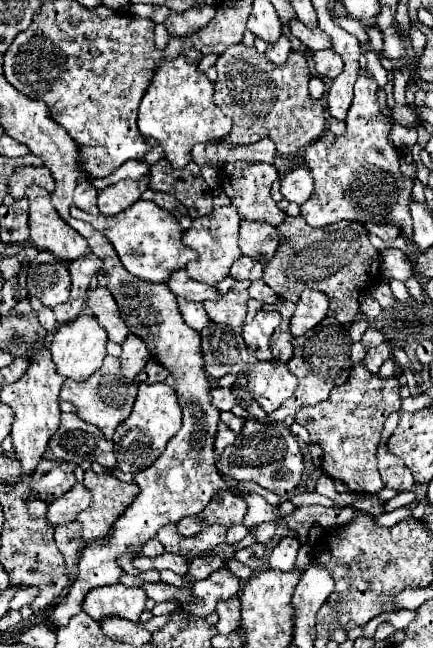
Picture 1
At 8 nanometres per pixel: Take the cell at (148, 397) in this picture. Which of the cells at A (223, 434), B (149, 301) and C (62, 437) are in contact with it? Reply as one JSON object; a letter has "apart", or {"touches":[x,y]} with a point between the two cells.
{"A":"apart","B":{"touches":[171,436]},"C":{"touches":[116,458]}}

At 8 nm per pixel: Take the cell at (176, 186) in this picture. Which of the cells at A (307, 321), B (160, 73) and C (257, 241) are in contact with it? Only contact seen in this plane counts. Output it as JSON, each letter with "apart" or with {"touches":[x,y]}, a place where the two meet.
{"A":"apart","B":{"touches":[174,167]},"C":"apart"}

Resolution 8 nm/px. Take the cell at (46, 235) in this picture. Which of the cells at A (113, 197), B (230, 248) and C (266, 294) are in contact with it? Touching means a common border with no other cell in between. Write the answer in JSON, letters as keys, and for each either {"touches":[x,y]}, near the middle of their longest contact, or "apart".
{"A":"apart","B":"apart","C":"apart"}

